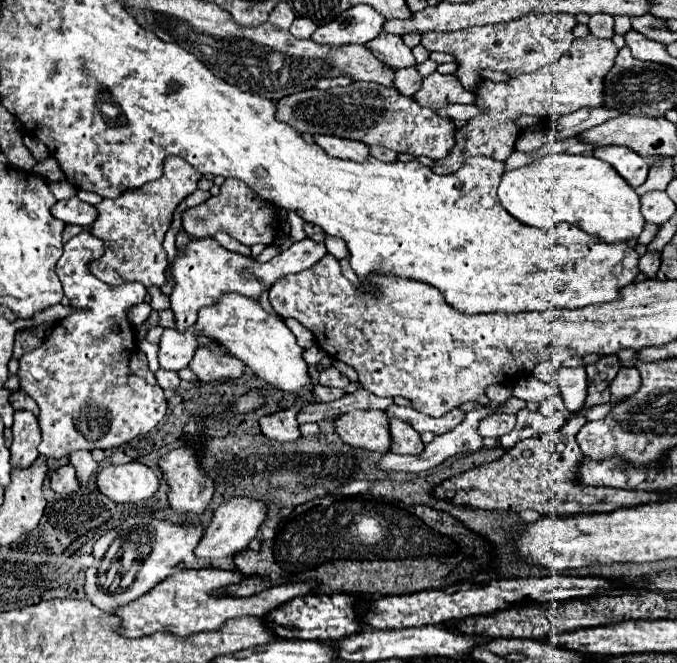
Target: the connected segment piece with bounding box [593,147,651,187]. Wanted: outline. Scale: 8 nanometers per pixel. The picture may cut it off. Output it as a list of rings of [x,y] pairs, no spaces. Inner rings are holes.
[[[597,147],[593,151],[593,155],[601,161],[607,161],[609,165],[613,165],[613,169],[631,185],[631,187],[639,187],[641,183],[645,183],[647,179],[647,171],[649,171],[649,161],[647,157],[637,155],[631,149],[625,147]]]

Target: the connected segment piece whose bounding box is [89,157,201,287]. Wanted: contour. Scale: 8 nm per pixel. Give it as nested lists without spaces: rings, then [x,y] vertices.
[[[167,157],[163,177],[145,183],[137,191],[125,191],[117,199],[103,199],[97,203],[97,219],[89,227],[91,235],[103,241],[103,255],[91,261],[91,273],[109,283],[121,285],[125,281],[141,281],[145,287],[165,283],[167,253],[163,249],[163,237],[173,221],[175,207],[197,189],[199,173],[181,157]]]

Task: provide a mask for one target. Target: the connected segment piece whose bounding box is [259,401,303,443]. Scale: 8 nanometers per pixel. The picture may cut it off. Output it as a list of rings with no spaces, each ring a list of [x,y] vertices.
[[[295,403],[291,409],[287,411],[281,411],[281,413],[271,413],[271,415],[265,415],[261,417],[259,425],[261,425],[261,433],[273,441],[281,441],[281,443],[287,443],[287,441],[295,441],[299,439],[299,423],[295,419],[297,411],[301,409],[303,403]]]

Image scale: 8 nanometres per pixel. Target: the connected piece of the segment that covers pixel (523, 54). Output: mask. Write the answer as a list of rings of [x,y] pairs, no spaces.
[[[529,13],[509,23],[493,23],[485,27],[467,27],[461,31],[447,31],[447,33],[425,33],[421,43],[429,51],[443,51],[455,57],[457,61],[457,77],[465,81],[467,91],[477,89],[479,71],[491,69],[501,71],[507,75],[519,73],[533,73],[555,59],[559,59],[565,51],[569,51],[573,43],[571,29],[575,27],[575,15],[569,13]]]

